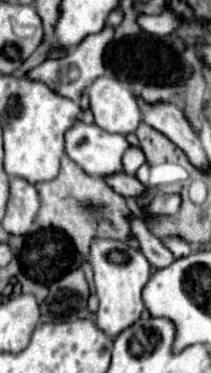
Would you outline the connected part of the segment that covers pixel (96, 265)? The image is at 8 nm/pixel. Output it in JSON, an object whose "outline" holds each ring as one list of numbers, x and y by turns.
{"outline":[[97,239,91,247,89,261,93,263,95,291,99,297,99,311,95,323,109,337,117,337,121,331,131,327,145,311,141,293,151,279,151,263,147,263,147,257,139,249,133,249,127,243,113,239]]}

